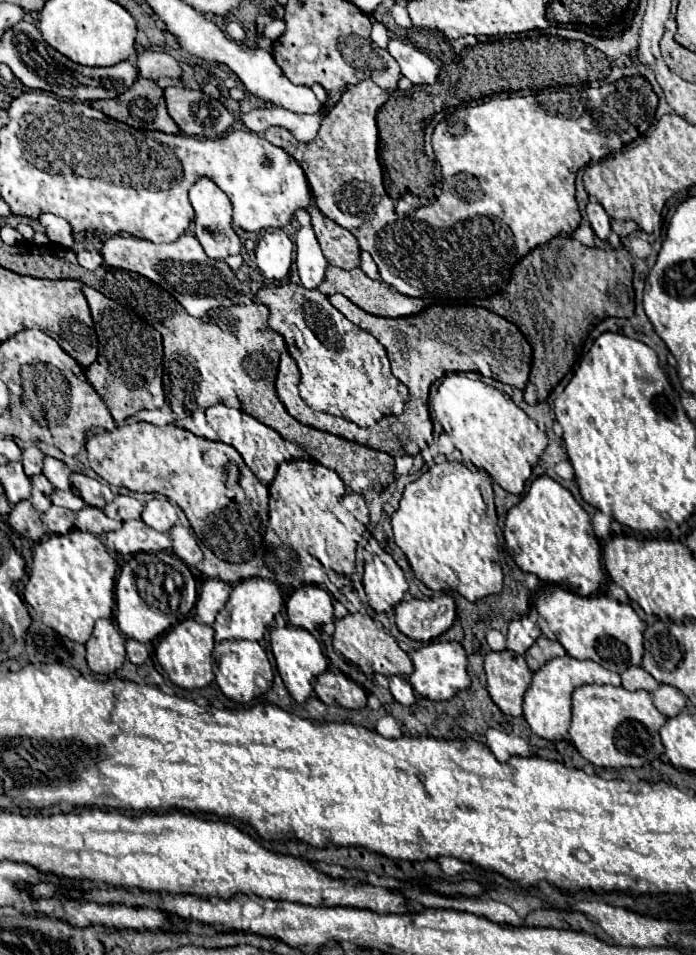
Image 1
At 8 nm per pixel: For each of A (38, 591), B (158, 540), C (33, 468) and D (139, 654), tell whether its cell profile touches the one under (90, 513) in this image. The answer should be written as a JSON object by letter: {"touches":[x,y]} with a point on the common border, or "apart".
{"A":{"touches":[89,532]},"B":{"touches":[113,530]},"C":"apart","D":"apart"}

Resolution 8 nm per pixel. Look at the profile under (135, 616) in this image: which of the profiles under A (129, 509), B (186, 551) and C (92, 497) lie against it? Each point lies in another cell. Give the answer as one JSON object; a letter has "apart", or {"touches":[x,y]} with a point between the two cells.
{"A":"apart","B":"apart","C":"apart"}

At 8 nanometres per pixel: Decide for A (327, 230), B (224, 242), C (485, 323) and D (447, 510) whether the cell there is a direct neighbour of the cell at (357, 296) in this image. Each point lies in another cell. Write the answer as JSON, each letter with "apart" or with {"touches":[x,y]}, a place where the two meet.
{"A":{"touches":[342,268]},"B":"apart","C":{"touches":[373,313]},"D":"apart"}

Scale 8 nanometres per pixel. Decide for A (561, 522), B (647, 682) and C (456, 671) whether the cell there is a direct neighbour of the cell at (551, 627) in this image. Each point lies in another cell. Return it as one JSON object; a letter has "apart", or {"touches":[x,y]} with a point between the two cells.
{"A":{"touches":[568,590]},"B":{"touches":[630,667]},"C":"apart"}

